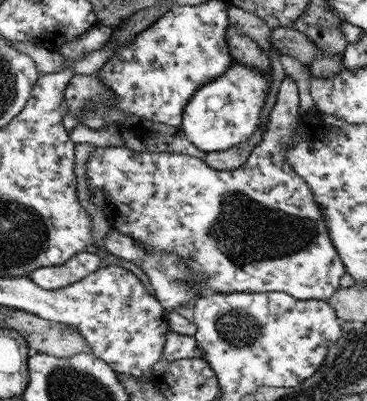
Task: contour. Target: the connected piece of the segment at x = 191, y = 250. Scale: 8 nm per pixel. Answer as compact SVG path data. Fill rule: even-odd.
M286 76L279 87L277 99L269 114L269 121L261 141L254 146L254 150L246 164L235 170L215 170L204 159L179 154L178 152L175 154L171 154L169 151L149 153L133 150L127 146L96 148L86 168L89 192L93 202L102 208L111 224L119 232L129 235L137 242L140 242L146 248L147 253L155 249L162 253L173 253L174 255L179 255L182 260L185 259L186 263L191 267L191 272L193 272L193 281L189 283L189 286L195 288L195 290L201 290L202 293L206 293L206 291L208 293L277 292L290 294L295 299L302 299L303 301L329 301L334 297L337 290L341 288L341 276L346 274L346 265L340 258L338 249L334 246L334 241L326 223L326 216L322 213L322 208L315 200L314 191L310 189L306 179L290 165L289 159L286 157L286 149L296 140L296 134L298 134L296 130L299 129L299 120L301 119L301 114L298 111L300 102L297 81L295 81L295 78Z

